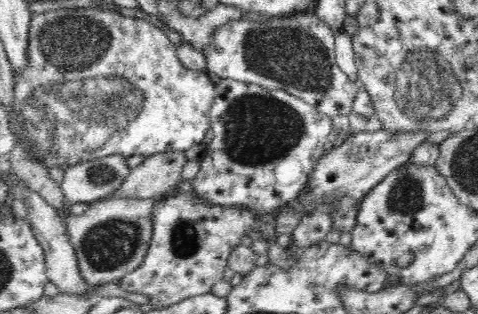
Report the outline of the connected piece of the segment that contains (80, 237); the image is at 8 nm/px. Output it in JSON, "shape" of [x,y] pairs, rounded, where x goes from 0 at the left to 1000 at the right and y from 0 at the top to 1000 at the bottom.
{"shape":[[[232,627],[195,640],[184,669],[165,688],[134,688],[146,774],[159,796],[165,860],[186,911],[249,892],[293,847],[318,755],[324,650],[324,634]]]}

